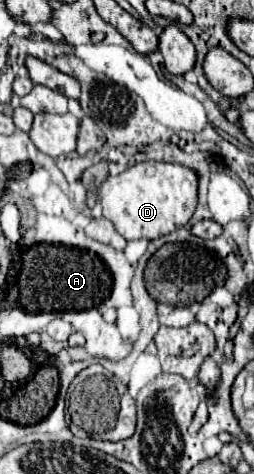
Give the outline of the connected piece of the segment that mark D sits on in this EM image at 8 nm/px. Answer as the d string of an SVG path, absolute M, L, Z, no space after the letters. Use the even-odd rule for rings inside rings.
M143 161L125 173L107 177L99 187L103 217L127 239L157 239L171 233L177 225L187 225L197 207L197 175L193 169L175 163Z

